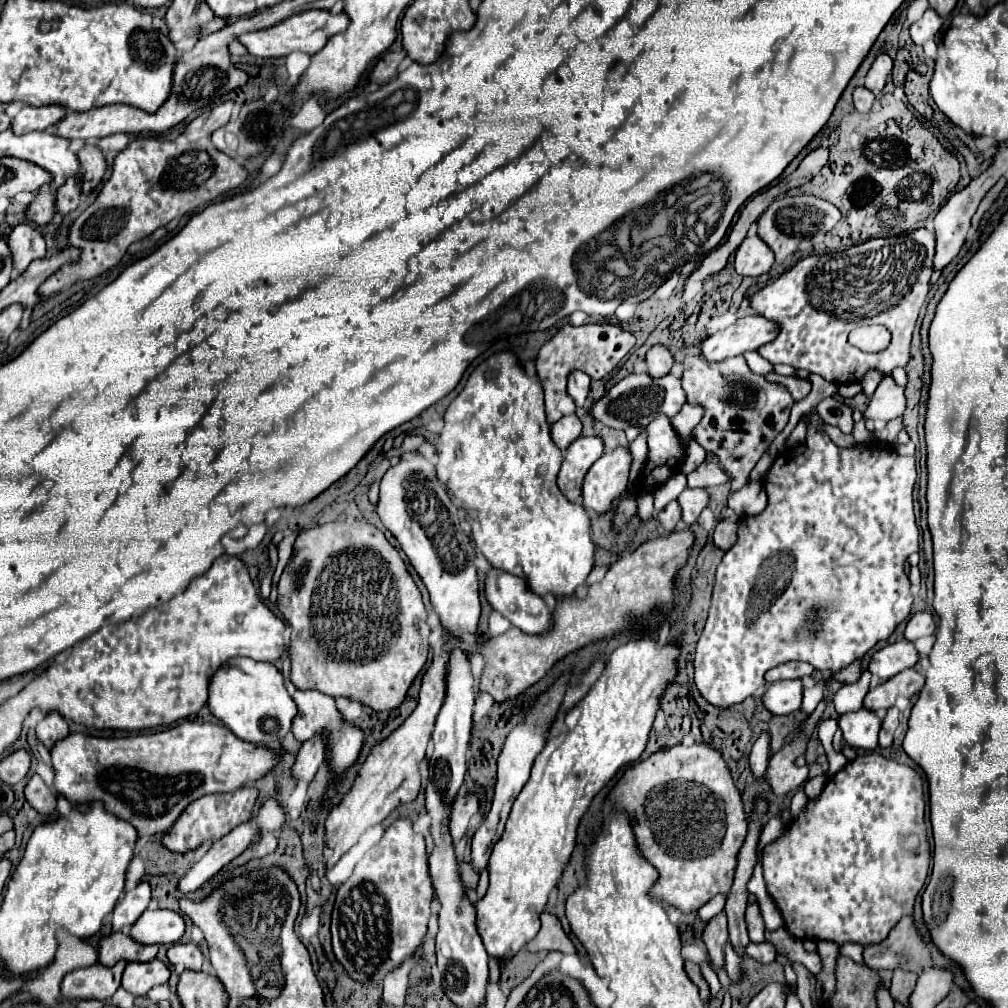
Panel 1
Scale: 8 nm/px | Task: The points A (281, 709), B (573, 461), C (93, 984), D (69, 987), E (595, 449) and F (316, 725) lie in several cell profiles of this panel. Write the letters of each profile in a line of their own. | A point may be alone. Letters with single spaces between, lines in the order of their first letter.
A
B E
C D
F

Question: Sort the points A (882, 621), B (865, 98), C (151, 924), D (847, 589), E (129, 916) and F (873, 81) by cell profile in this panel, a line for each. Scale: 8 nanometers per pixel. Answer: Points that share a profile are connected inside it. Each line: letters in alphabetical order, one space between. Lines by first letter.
A D
B
C
E
F

